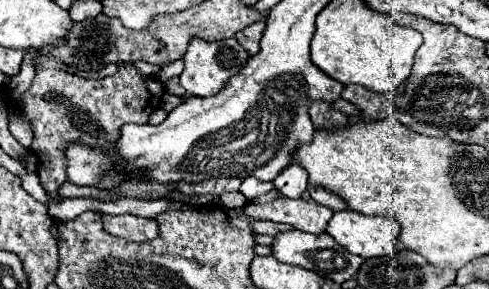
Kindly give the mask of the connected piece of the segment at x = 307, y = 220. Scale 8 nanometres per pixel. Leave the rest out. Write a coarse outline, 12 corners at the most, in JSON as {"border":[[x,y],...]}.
{"border":[[277,190],[251,200],[247,216],[325,232],[331,208]]}

